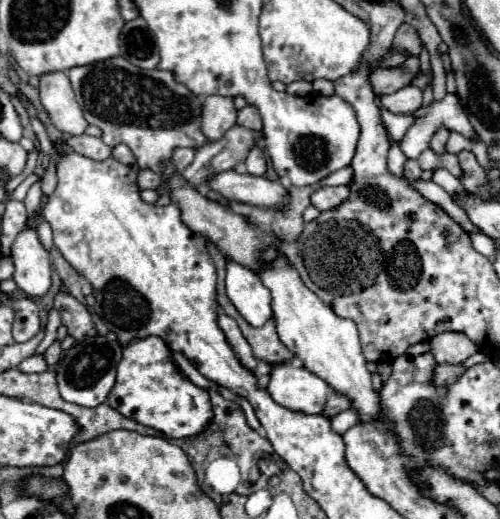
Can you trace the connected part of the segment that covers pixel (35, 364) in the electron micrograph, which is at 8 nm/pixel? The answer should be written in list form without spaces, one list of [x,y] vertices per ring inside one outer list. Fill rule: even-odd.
[[[34,354],[32,358],[26,358],[20,366],[18,366],[18,370],[22,370],[22,372],[26,372],[26,374],[34,374],[34,372],[44,372],[48,368],[48,364],[46,364],[46,360],[44,360],[44,354]]]

